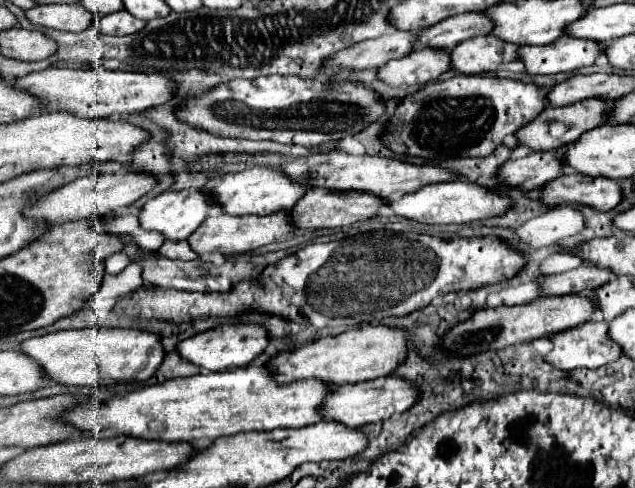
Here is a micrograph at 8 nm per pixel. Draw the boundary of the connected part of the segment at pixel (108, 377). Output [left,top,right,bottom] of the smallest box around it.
[20,328,164,386]

